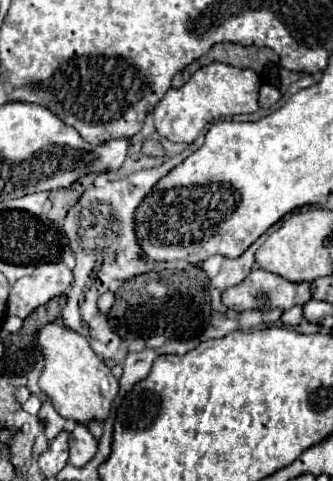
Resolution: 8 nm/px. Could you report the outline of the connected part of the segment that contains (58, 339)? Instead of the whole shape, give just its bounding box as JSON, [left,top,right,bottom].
[37,323,119,423]

